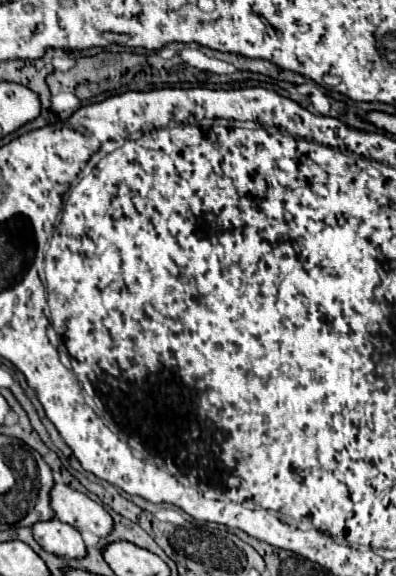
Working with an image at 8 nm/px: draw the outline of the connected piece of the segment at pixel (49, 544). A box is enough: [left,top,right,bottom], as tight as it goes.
[32,519,86,559]

